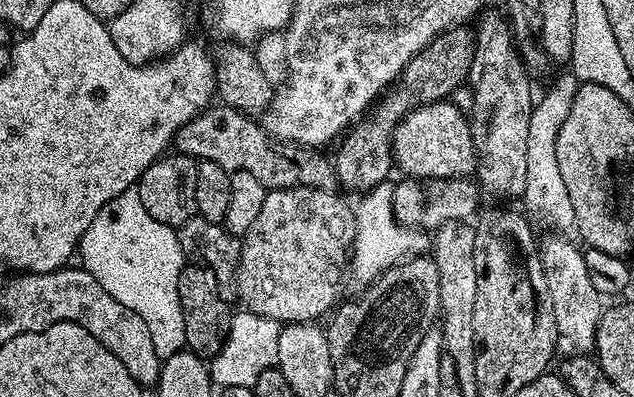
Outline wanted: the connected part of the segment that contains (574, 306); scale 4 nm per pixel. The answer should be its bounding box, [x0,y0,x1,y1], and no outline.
[539,234,605,354]

